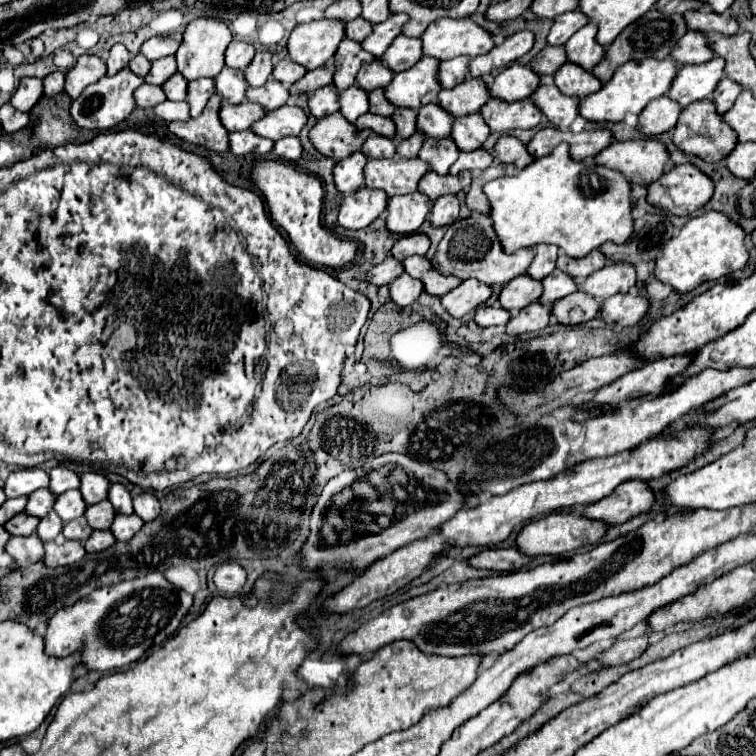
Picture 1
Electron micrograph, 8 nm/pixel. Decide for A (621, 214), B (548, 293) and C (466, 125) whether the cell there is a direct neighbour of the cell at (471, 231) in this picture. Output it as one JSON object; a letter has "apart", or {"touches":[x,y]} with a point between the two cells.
{"A":{"touches":[502,244]},"B":"apart","C":"apart"}

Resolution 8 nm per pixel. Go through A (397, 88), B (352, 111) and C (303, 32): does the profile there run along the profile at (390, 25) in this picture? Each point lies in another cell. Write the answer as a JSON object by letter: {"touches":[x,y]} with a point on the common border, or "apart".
{"A":"apart","B":"apart","C":"apart"}

